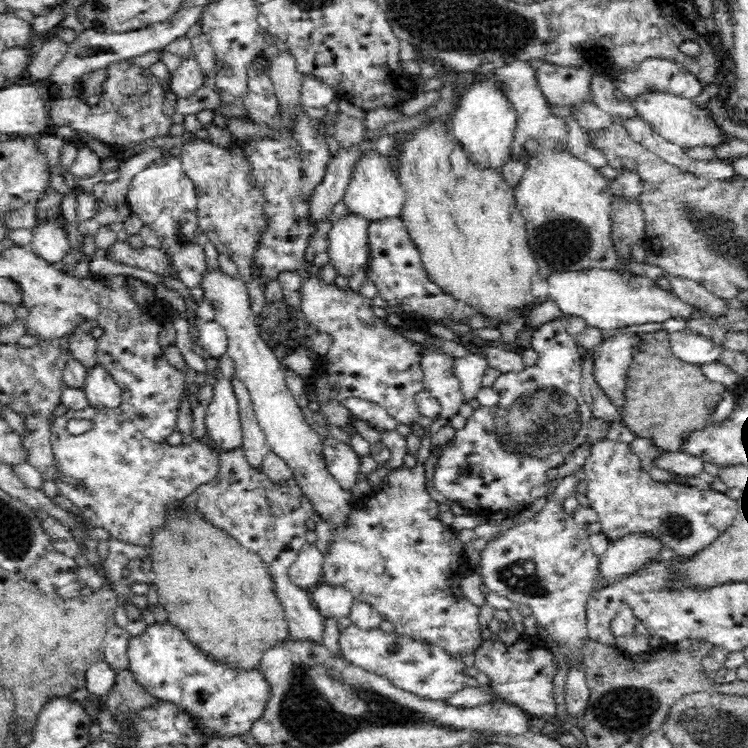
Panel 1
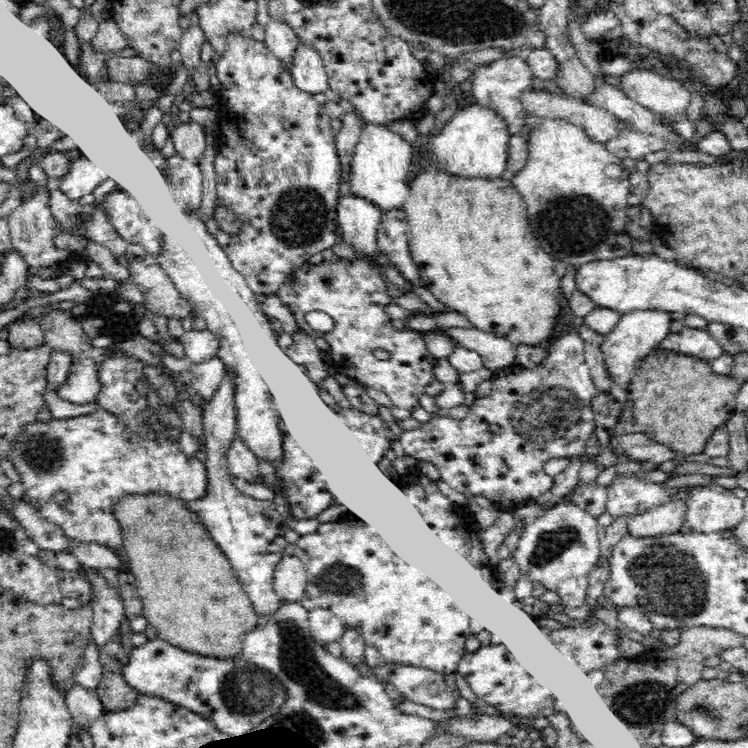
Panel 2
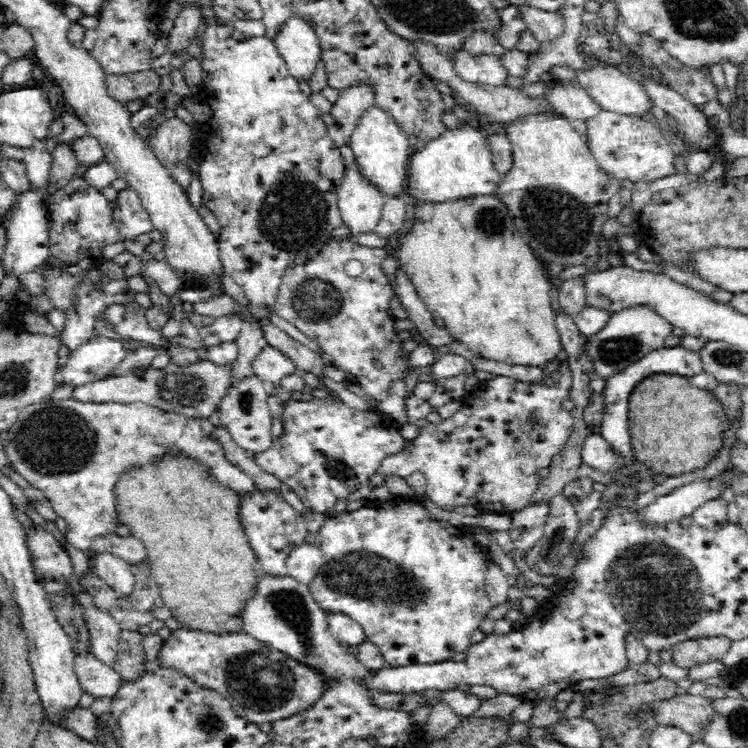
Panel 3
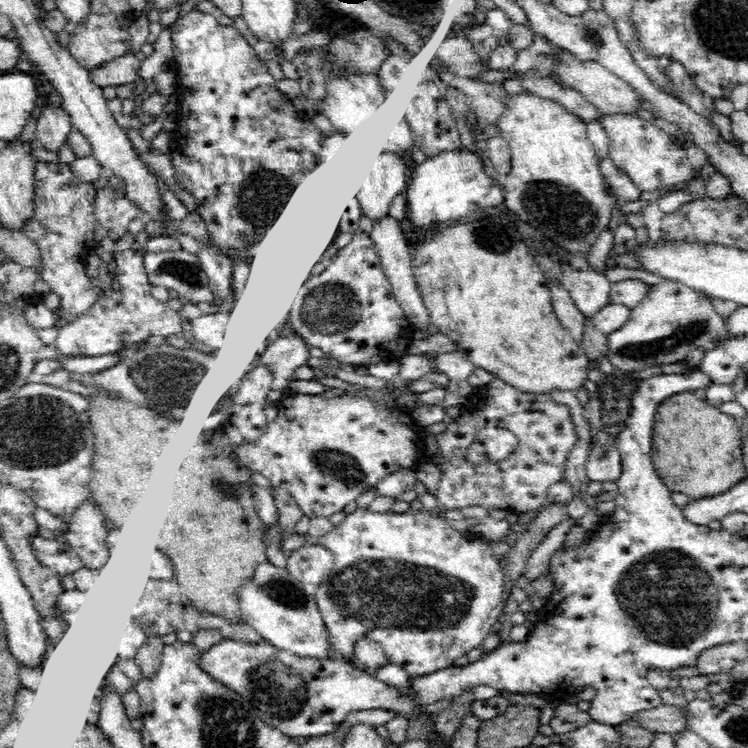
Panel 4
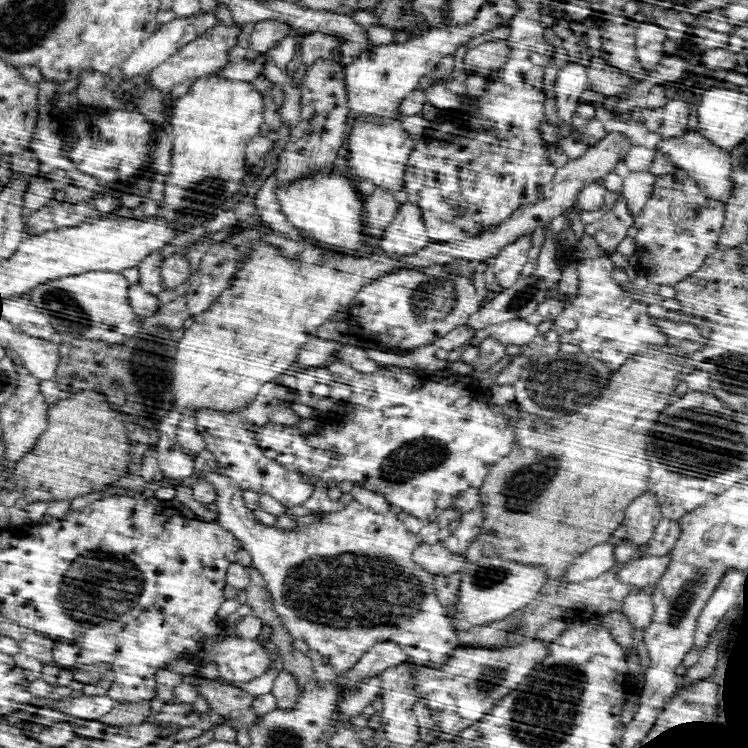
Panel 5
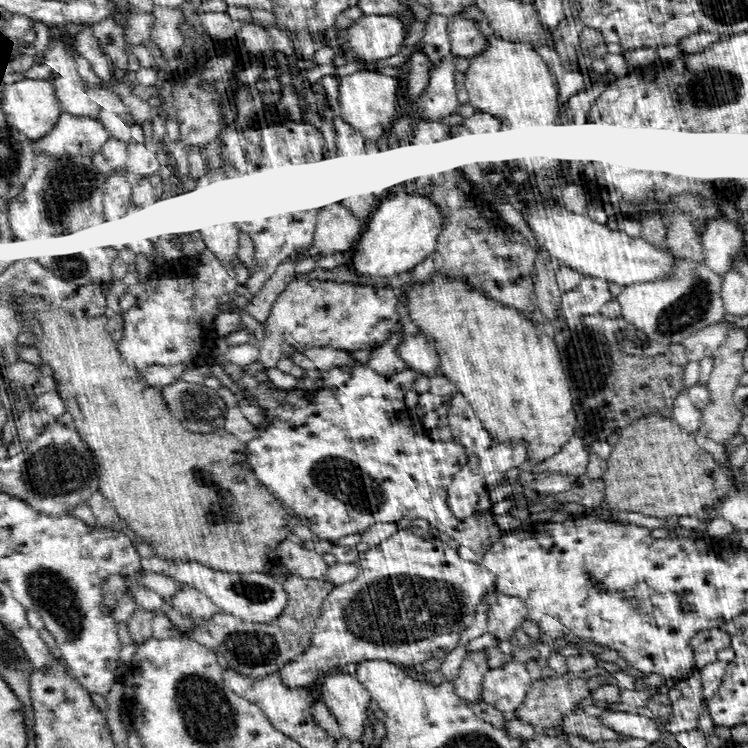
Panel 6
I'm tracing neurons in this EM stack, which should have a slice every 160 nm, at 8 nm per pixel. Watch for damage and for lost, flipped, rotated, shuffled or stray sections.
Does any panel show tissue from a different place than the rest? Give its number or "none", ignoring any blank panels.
none

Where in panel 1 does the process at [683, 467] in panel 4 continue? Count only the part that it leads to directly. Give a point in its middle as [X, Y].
[665, 399]

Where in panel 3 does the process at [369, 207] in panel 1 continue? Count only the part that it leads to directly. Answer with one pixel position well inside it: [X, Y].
[381, 148]

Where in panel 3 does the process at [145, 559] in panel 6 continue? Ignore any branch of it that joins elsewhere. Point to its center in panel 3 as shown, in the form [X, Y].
[282, 614]

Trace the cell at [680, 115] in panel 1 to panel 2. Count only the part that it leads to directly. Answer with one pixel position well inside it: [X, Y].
[661, 95]

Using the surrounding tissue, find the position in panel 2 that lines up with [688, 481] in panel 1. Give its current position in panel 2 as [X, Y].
[698, 473]

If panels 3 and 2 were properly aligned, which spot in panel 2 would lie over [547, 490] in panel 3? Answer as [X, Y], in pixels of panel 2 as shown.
[557, 481]

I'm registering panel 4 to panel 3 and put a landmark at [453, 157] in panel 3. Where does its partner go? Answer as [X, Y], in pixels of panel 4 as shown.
[458, 160]

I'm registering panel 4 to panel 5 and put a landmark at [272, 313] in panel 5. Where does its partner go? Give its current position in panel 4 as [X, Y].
[485, 319]

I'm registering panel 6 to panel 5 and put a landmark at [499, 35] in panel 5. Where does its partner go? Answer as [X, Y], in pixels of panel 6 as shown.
[237, 7]

